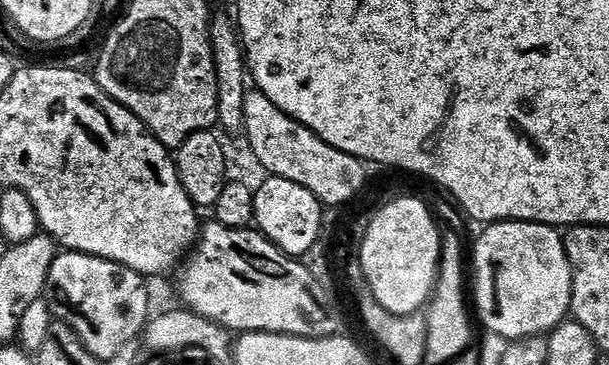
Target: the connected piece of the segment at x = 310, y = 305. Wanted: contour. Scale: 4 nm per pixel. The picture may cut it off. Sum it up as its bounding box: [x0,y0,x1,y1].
[178,222,339,338]

